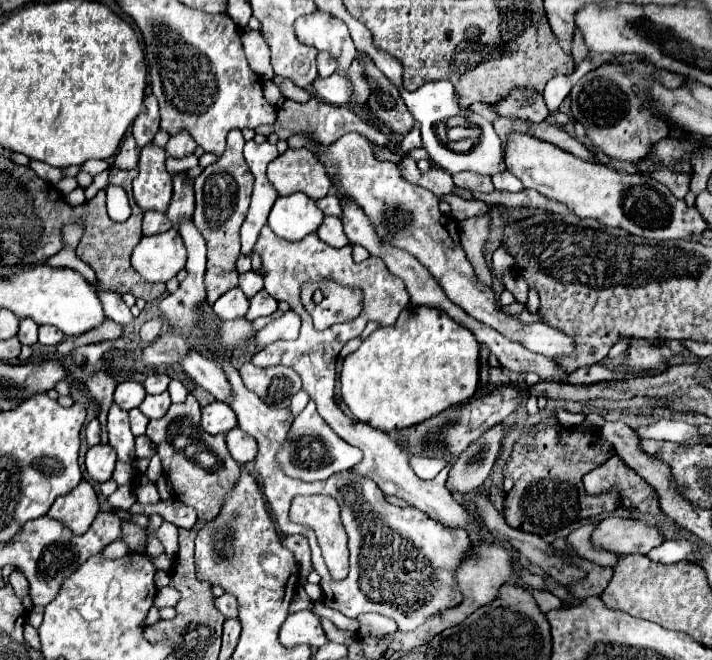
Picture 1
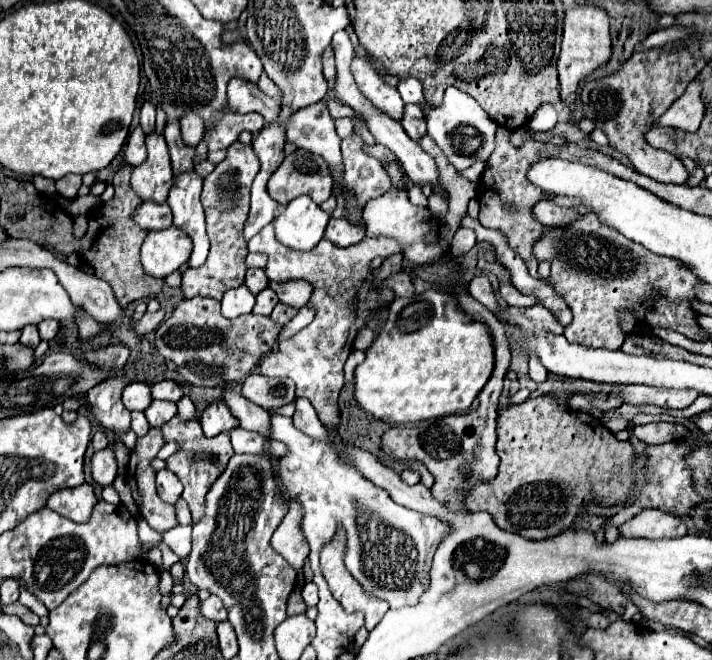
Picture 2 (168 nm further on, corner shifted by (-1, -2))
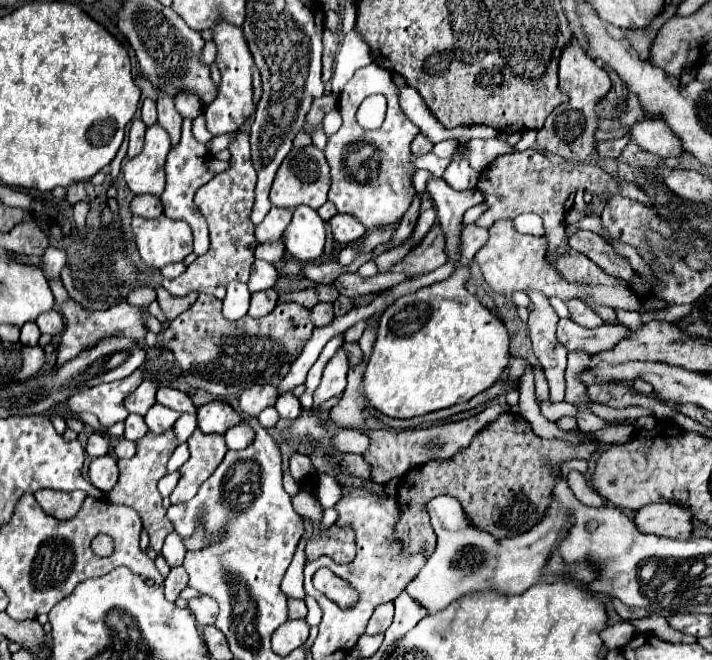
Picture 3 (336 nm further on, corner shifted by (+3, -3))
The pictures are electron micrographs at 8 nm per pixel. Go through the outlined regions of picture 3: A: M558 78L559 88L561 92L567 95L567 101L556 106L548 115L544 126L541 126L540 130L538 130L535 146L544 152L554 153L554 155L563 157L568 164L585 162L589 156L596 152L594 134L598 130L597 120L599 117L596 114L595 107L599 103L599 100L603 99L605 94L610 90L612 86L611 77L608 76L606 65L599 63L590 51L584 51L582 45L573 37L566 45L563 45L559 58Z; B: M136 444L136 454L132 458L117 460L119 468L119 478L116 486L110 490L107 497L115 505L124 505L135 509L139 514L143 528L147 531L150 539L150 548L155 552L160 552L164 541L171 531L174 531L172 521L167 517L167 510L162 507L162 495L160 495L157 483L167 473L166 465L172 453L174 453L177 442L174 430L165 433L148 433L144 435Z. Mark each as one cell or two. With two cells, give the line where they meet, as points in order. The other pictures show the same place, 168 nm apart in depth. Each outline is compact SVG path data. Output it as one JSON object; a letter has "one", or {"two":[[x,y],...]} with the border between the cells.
{"A":"one","B":"one"}

